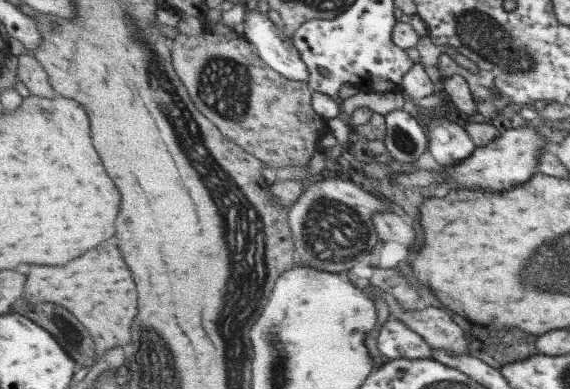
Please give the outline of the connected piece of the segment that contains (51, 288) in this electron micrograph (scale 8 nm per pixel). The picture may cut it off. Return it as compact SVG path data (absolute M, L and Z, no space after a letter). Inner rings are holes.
M104 241L104 245L90 249L68 265L34 265L28 275L24 297L32 303L58 303L72 311L96 337L98 357L114 349L114 345L126 347L134 339L132 325L138 315L138 289L120 249L110 241Z

